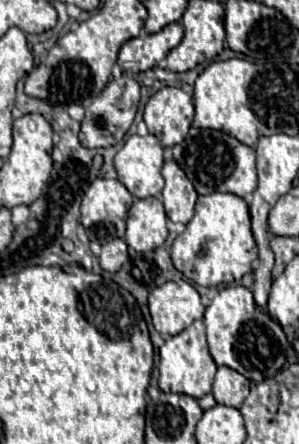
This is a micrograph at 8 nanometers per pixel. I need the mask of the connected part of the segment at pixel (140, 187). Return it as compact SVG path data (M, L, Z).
M152 134L130 136L114 158L118 180L134 198L160 196L164 188L164 148Z

